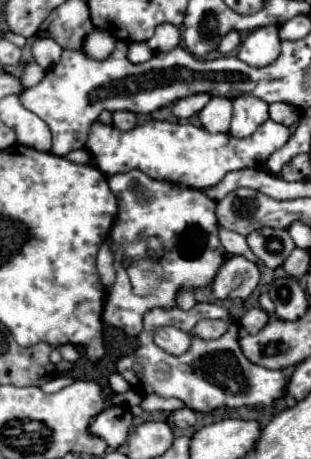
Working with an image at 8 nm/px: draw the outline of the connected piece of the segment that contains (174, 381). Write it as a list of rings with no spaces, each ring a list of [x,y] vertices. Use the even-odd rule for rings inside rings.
[[[197,302],[191,310],[151,308],[143,316],[143,330],[139,334],[139,348],[133,354],[117,358],[117,372],[129,382],[129,386],[147,396],[159,394],[161,398],[181,398],[187,408],[195,412],[211,412],[215,408],[239,408],[239,406],[271,406],[283,396],[287,378],[281,370],[267,370],[251,364],[239,348],[239,326],[231,322],[227,334],[217,340],[193,338],[191,350],[181,356],[169,356],[153,342],[151,326],[175,326],[189,332],[203,318],[229,318],[227,308],[217,302]]]

